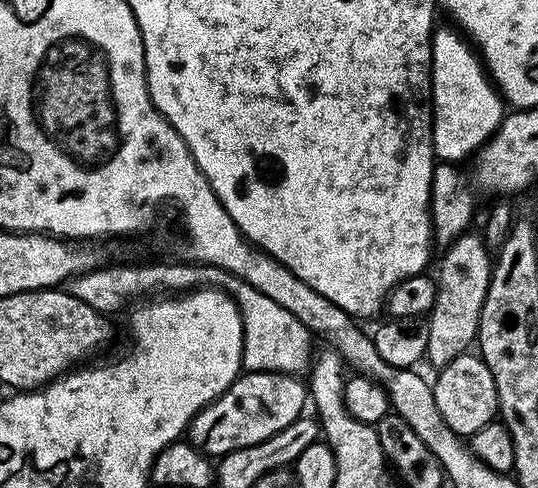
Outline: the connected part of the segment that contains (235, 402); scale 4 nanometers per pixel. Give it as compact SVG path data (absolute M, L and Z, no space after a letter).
M244 371L228 388L222 392L212 404L207 404L191 420L189 442L200 452L212 458L228 456L233 450L241 450L245 446L257 446L257 442L265 442L277 430L285 430L298 418L304 415L309 404L309 388L303 384L298 375L289 372L248 372Z

